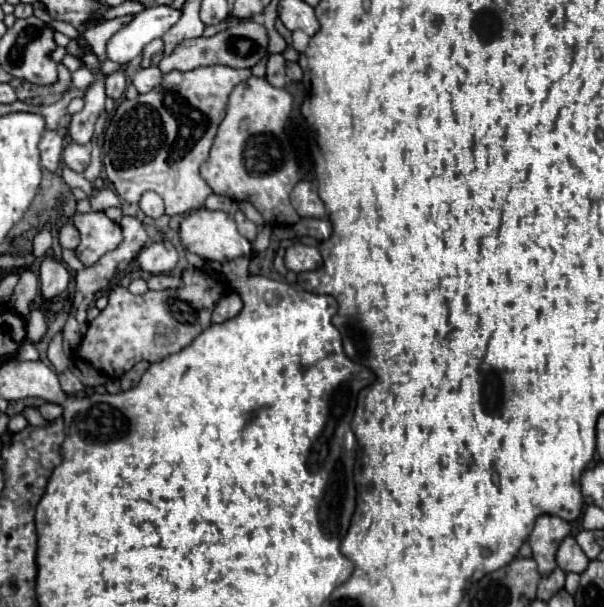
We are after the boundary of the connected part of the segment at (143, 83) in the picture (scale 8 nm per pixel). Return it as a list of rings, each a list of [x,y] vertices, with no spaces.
[[[148,66],[148,68],[142,68],[142,70],[138,70],[138,72],[134,74],[132,84],[136,86],[138,94],[146,94],[146,92],[150,92],[152,88],[156,88],[156,86],[160,84],[160,80],[162,80],[160,68],[158,68],[158,66]]]

